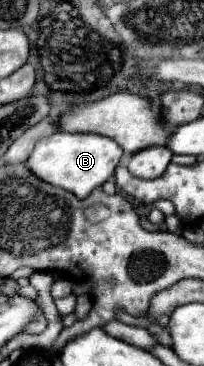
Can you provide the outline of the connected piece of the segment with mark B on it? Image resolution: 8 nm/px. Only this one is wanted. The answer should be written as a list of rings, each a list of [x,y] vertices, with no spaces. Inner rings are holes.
[[[62,131],[62,133],[54,133],[54,135],[38,141],[38,145],[34,147],[26,165],[42,181],[46,181],[54,187],[72,191],[78,199],[86,199],[96,187],[104,185],[110,179],[110,175],[114,173],[116,165],[122,159],[122,155],[124,155],[122,147],[104,135],[64,133]]]

